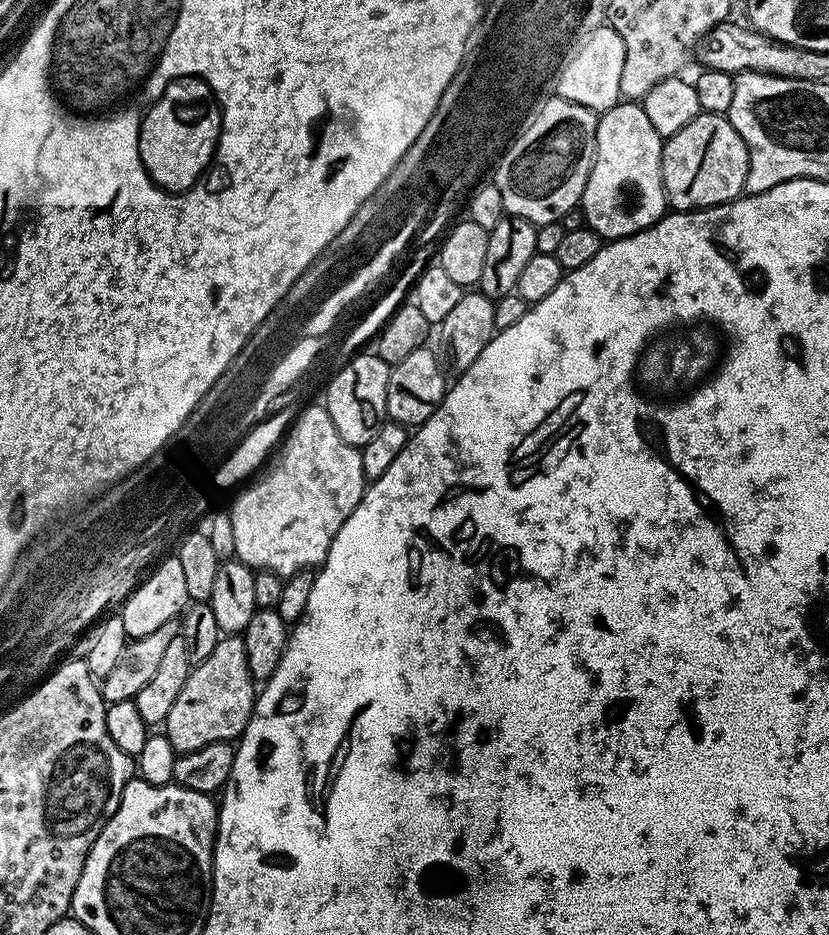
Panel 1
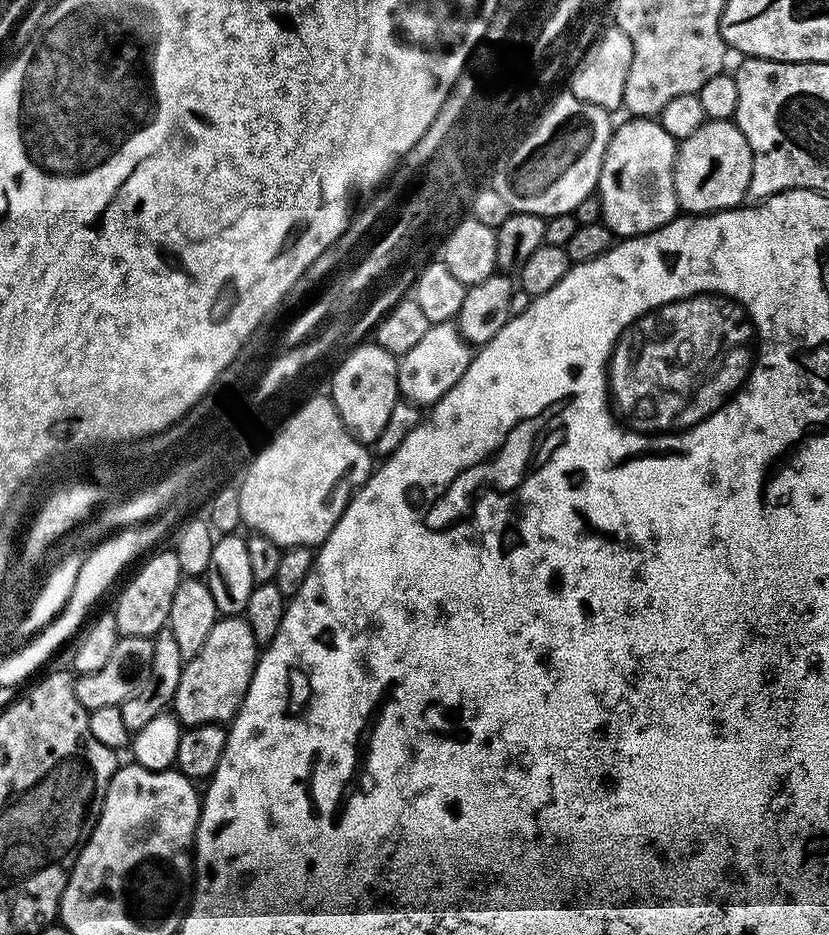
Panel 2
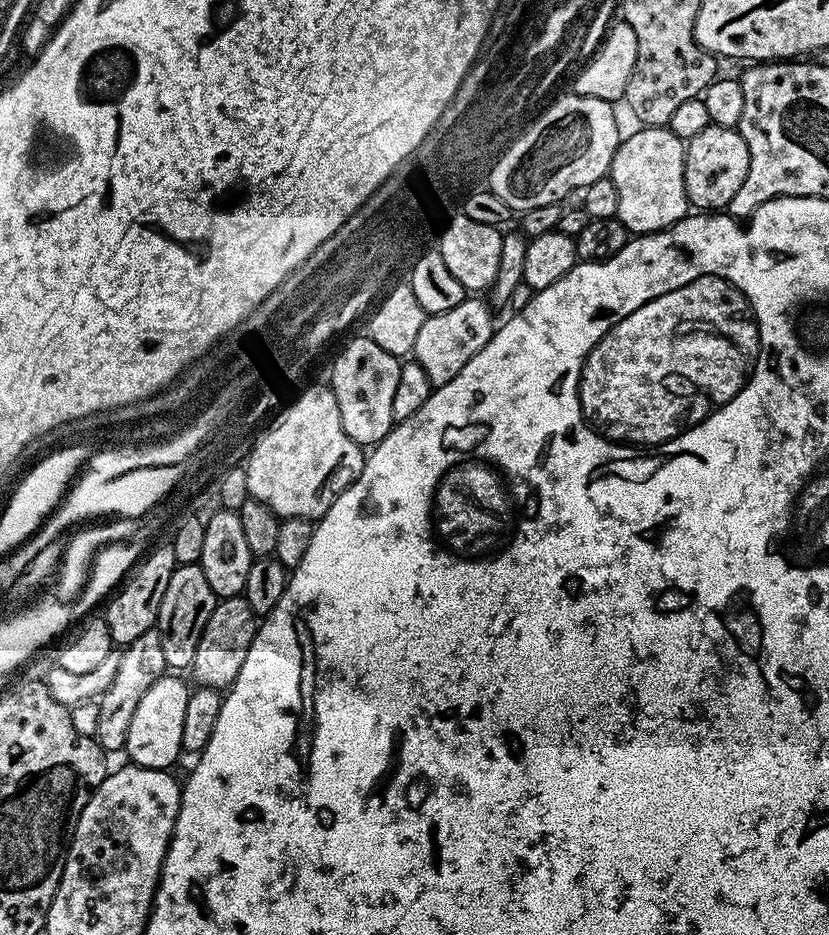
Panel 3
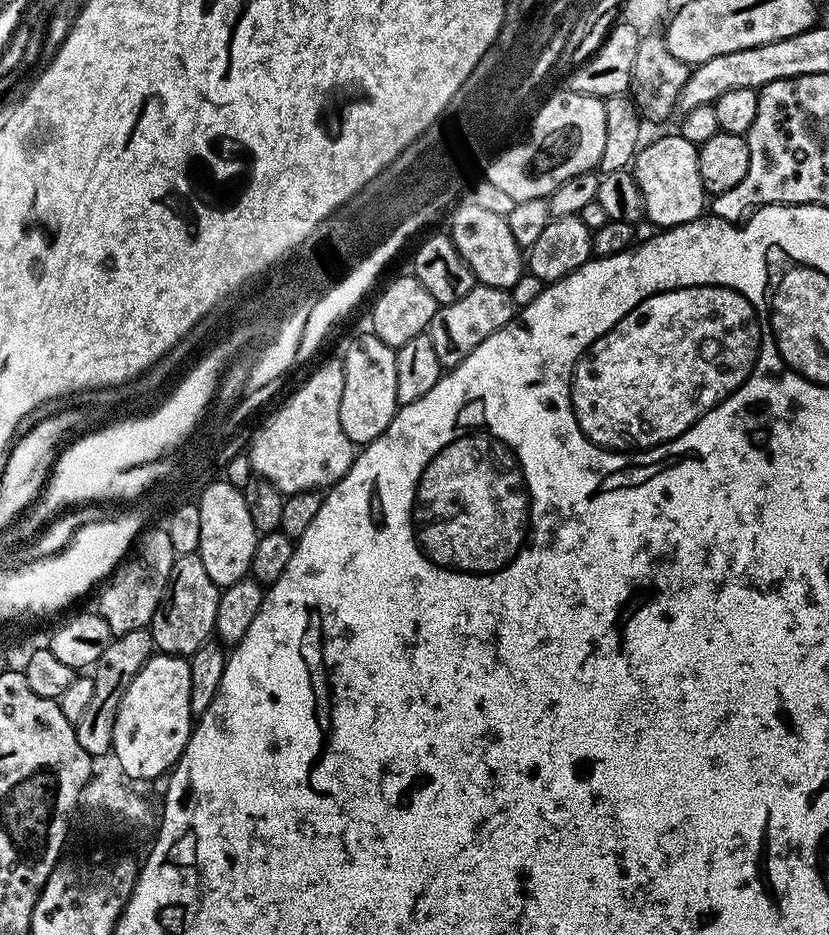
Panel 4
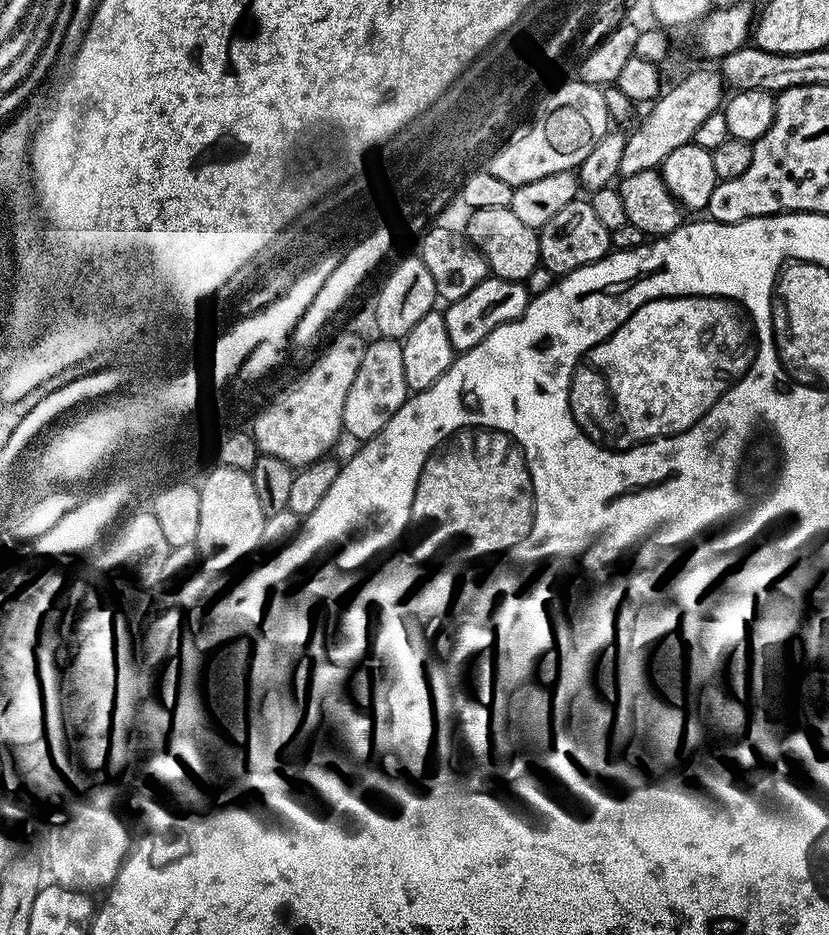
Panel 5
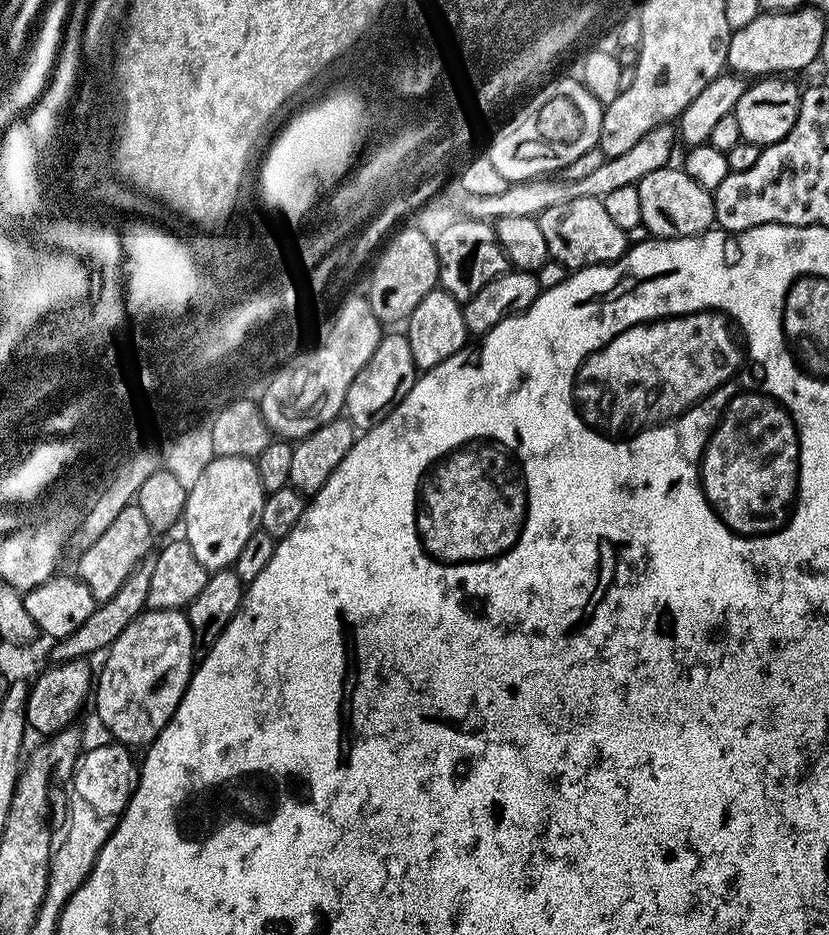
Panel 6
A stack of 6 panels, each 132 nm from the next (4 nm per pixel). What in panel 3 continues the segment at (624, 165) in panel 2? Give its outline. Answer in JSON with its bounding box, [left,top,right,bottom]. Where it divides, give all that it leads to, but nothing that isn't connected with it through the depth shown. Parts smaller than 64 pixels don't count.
[610,126,690,234]

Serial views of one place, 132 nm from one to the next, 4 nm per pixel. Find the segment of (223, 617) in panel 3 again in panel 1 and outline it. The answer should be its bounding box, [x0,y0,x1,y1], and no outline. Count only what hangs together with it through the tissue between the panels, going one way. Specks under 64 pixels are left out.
[162,635,257,754]

